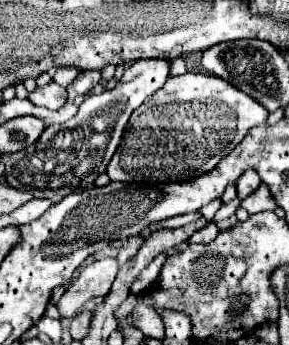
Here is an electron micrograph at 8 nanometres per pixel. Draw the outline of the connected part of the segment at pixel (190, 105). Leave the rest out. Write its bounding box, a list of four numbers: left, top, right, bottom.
[107,73,269,183]

